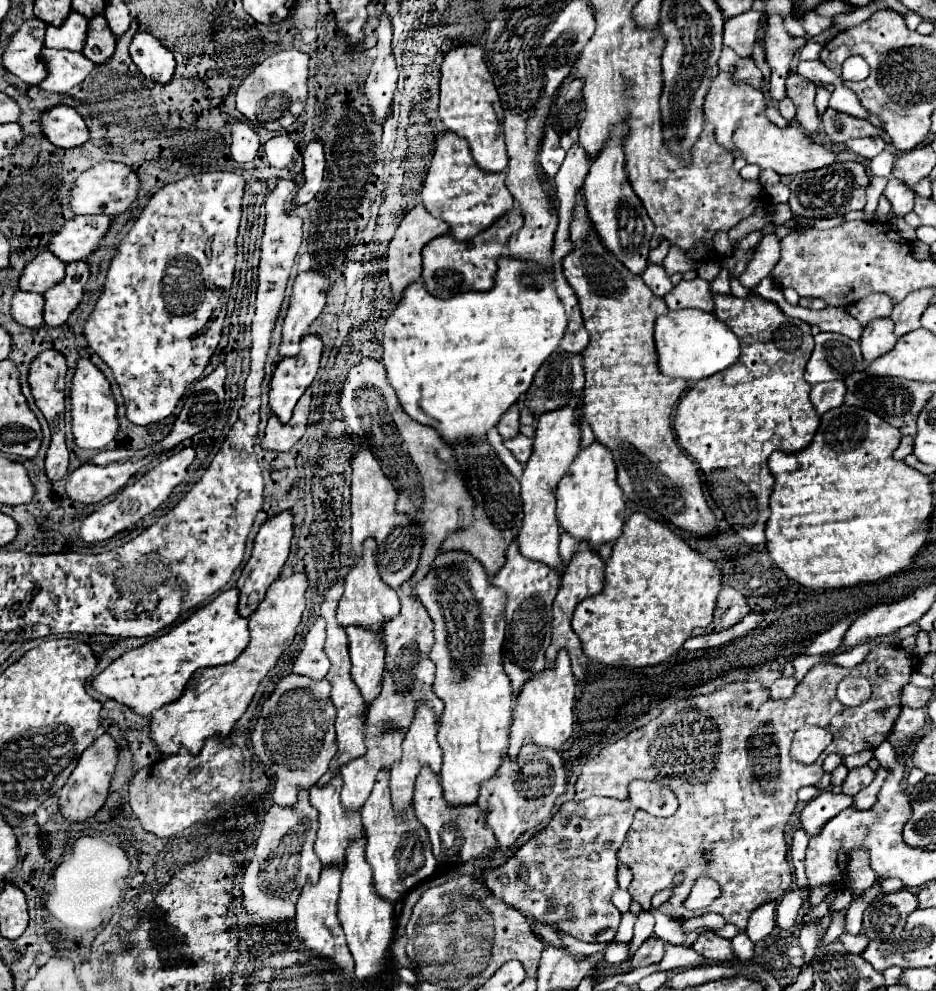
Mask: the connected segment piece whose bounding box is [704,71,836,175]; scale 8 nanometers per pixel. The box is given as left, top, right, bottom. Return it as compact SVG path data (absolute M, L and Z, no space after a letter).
M720 71L712 79L706 101L704 101L704 121L714 125L716 141L728 149L732 157L742 157L746 163L754 163L760 169L774 169L778 175L796 175L810 169L820 169L832 165L836 155L826 151L824 145L814 143L800 127L776 127L764 117L764 95L758 89L738 83L728 73Z

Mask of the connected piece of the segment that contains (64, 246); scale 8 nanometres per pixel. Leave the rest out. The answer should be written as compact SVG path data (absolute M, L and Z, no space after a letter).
M78 215L68 221L50 241L50 251L66 261L86 261L104 241L112 221L104 215Z

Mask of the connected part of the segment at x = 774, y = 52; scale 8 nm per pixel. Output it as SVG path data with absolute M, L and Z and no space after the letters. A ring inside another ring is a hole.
M780 15L768 17L768 23L770 23L770 27L768 27L766 45L764 45L766 63L772 71L770 81L768 81L768 95L772 99L780 101L780 97L786 95L784 83L790 75L792 59L804 47L807 40L786 33L784 27L782 27L782 17Z

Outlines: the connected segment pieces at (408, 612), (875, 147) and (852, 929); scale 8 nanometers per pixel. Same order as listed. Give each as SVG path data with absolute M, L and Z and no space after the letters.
M404 583L398 589L400 595L400 615L394 619L388 619L384 625L384 641L386 641L386 667L382 677L382 693L378 699L368 707L368 725L376 727L394 727L402 733L408 731L410 723L414 721L414 715L420 705L432 705L436 723L442 717L444 703L432 693L432 681L434 681L434 665L430 661L430 649L434 645L434 623L424 609L424 605L414 597L408 583Z
M864 137L864 139L852 139L846 143L846 147L854 153L858 153L860 157L866 159L874 159L880 151L886 149L886 143L882 137Z
M878 883L864 893L864 897L860 897L860 901L852 901L848 911L846 911L846 921L844 921L844 933L852 933L858 935L862 929L862 913L868 907L868 903L878 895Z

